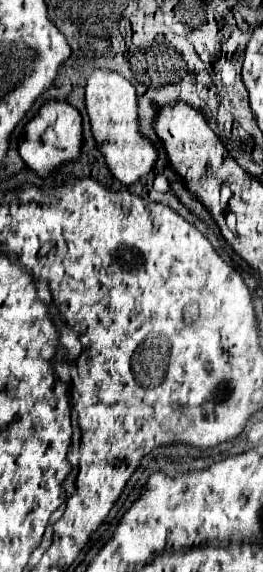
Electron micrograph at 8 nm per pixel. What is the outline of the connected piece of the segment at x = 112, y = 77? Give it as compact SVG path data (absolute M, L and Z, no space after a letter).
M95 69L89 75L87 85L85 85L85 105L87 105L89 119L91 119L93 137L113 177L125 185L131 185L139 177L149 173L157 159L157 149L137 129L135 87L127 79L117 75L115 71Z

